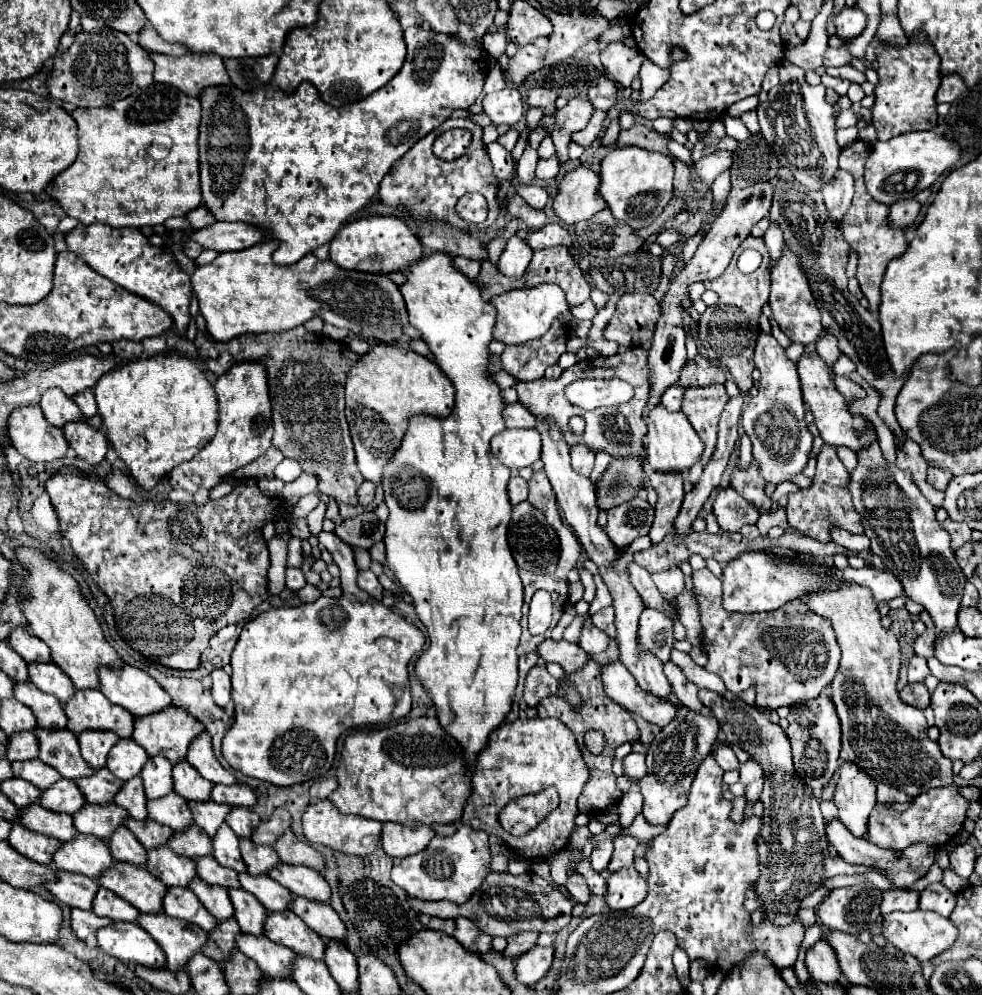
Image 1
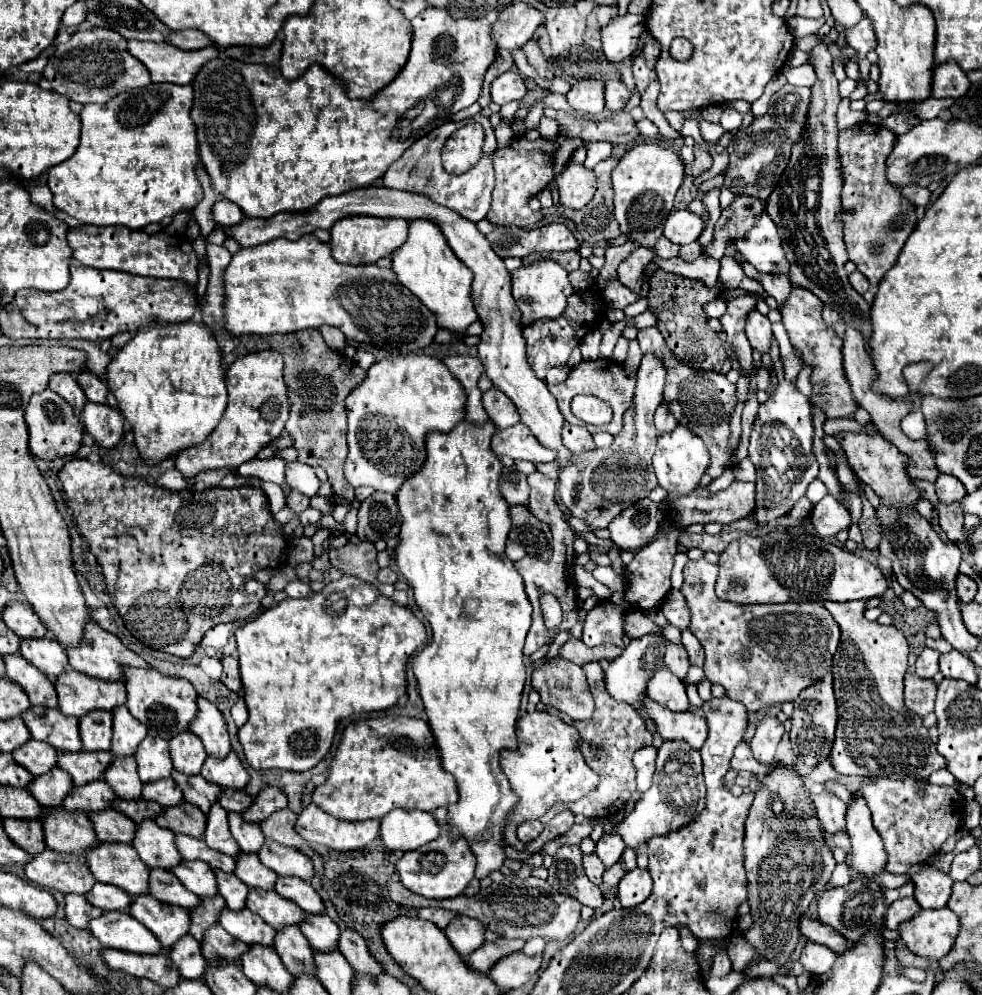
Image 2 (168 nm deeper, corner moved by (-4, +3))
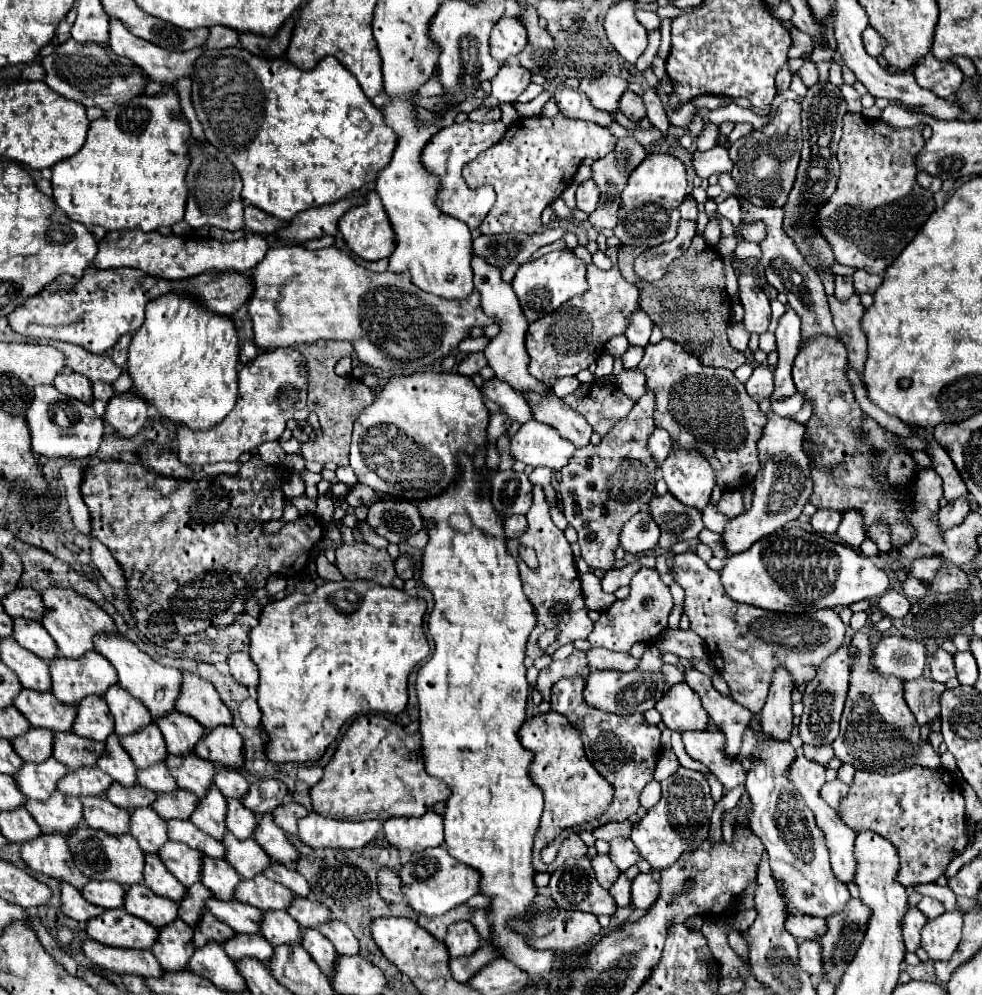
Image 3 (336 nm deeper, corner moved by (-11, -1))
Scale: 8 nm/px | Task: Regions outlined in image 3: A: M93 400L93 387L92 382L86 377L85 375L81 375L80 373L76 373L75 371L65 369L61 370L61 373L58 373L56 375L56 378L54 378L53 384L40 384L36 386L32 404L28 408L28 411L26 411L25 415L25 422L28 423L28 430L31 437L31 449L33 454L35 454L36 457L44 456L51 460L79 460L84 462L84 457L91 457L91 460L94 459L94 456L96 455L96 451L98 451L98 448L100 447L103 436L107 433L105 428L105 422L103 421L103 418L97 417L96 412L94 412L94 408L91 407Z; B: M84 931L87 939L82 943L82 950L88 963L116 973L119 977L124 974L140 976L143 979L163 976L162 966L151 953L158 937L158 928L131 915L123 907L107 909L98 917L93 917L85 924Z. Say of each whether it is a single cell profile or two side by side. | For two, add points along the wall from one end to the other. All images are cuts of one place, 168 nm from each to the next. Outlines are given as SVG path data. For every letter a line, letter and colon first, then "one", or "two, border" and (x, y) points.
A: two, border (52, 384), (64, 394), (73, 396), (90, 405)
B: two, border (87, 938), (89, 937), (103, 944), (116, 947), (150, 950)

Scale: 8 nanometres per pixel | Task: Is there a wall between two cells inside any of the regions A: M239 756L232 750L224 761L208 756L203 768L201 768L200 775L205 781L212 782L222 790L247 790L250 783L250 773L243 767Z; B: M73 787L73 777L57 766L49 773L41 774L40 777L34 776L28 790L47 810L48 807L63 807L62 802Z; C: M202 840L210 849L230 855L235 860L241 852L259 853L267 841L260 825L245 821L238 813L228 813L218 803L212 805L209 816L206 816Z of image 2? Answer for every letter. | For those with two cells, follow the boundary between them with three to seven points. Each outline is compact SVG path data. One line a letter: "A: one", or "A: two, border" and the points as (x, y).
A: one
B: one
C: two, border (228, 813), (227, 820), (230, 834), (242, 851)

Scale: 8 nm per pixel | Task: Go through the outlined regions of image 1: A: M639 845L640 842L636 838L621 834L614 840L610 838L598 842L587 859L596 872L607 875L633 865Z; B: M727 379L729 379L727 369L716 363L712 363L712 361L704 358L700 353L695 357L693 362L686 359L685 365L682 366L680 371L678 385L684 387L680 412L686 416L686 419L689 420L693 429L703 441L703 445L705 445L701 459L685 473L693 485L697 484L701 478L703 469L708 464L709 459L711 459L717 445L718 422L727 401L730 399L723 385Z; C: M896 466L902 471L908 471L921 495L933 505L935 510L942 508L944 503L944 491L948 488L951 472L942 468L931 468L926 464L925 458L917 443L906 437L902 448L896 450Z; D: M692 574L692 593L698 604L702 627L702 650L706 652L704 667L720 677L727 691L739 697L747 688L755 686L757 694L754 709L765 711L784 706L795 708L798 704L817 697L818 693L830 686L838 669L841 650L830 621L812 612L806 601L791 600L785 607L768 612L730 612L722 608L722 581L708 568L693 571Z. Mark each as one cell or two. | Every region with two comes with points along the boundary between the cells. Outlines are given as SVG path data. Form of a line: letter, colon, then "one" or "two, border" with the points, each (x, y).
A: two, border (613, 840), (613, 850), (606, 866), (607, 873)
B: two, border (722, 384), (720, 382), (684, 387)
C: two, border (930, 467), (927, 470), (926, 480), (937, 490), (943, 491)
D: one

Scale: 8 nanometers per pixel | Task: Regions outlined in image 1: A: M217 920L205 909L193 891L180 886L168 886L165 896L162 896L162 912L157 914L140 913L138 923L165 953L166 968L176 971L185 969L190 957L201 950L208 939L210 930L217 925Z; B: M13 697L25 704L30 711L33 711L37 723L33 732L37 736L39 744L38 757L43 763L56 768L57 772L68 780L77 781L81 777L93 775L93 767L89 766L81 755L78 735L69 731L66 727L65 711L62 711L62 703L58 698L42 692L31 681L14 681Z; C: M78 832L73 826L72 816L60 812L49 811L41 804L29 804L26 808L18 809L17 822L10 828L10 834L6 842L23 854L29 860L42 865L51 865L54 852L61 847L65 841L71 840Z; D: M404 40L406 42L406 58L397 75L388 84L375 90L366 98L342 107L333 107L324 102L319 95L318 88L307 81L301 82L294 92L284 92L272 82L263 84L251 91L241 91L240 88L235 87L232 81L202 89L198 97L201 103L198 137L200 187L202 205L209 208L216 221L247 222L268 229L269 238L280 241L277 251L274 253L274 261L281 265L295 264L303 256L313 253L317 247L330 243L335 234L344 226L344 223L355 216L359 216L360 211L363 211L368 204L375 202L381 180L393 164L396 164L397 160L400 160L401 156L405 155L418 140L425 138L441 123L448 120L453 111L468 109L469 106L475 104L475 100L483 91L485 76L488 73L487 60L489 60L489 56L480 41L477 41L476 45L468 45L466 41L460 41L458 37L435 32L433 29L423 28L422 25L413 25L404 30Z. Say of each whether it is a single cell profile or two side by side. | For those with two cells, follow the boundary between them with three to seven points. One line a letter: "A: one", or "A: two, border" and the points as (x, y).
A: two, border (162, 911), (178, 919), (194, 923), (207, 931)
B: two, border (37, 726), (47, 729), (66, 727)
C: two, border (16, 822), (21, 823), (29, 830), (55, 837), (61, 843)
D: one

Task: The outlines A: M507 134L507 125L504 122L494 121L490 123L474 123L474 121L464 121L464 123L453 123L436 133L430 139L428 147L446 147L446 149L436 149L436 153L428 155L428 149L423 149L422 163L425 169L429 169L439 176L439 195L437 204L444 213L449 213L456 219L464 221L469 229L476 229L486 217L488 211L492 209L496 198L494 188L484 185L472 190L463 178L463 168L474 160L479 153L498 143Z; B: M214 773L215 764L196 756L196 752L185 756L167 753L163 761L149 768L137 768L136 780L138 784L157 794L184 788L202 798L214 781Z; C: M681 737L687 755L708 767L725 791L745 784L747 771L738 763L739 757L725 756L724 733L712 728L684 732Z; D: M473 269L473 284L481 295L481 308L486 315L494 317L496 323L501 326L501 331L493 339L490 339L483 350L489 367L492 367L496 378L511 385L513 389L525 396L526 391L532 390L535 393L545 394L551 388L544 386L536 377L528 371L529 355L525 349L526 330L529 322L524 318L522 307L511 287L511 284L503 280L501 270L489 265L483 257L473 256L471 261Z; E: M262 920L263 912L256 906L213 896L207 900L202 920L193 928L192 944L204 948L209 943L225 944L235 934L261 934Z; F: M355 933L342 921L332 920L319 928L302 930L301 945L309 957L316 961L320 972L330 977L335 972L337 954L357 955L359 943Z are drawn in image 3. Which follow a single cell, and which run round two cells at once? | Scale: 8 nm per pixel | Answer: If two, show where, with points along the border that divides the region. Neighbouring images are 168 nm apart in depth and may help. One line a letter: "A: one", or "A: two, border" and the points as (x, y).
A: one
B: two, border (163, 760), (170, 774), (178, 787)
C: one
D: one
E: two, border (207, 907), (214, 916), (222, 920), (235, 933)
F: two, border (319, 928), (318, 930), (334, 947), (336, 954)

